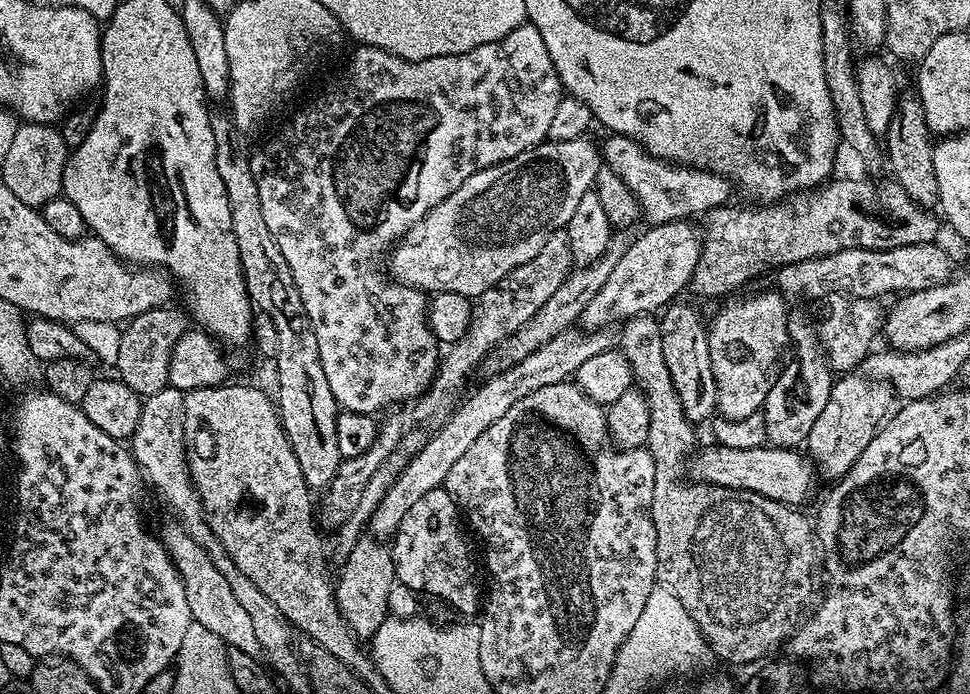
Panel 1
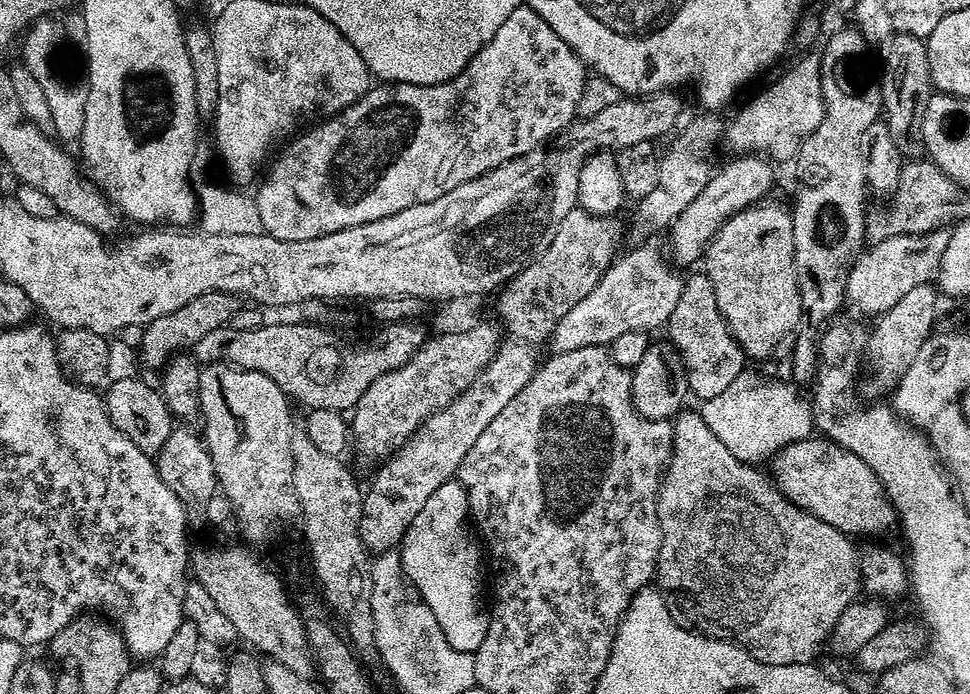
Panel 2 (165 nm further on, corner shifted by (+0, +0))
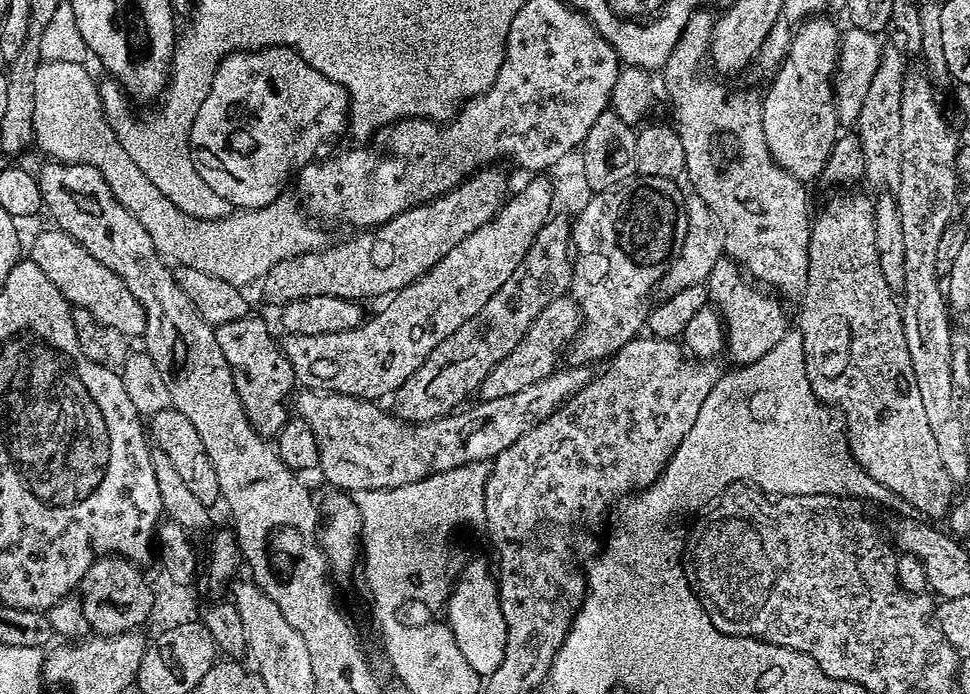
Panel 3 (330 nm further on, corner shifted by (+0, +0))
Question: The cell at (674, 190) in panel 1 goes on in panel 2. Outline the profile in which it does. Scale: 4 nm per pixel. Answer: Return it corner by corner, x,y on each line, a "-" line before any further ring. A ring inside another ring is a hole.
813,54
813,56
804,56
792,69
789,70
785,76
780,77
774,84
770,85
765,92
760,92
753,98
749,104
744,104
740,108
740,113
731,121
727,121
724,135
722,137
723,143
728,143
729,153
732,154
755,154
757,156
763,156
769,161
777,162
776,160
788,160
791,161
796,155
796,151
802,146
802,142
806,138
810,138
810,134
814,134
814,130
818,130
818,126
822,126
822,118
824,117
824,94
822,92
822,78
820,77
820,57

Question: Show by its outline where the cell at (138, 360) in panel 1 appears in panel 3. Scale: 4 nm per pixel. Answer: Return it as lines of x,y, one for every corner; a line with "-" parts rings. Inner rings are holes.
485,166
476,169
471,176
457,184
448,192
444,192
435,200
427,204
417,204
414,208
408,208
398,213
392,220
387,220
371,230
360,230
355,233
353,240
344,240
341,244
332,244
321,247
311,252
299,252
270,266
265,276
260,276
253,284
247,285
246,295
249,305
256,306
259,300
265,300
268,304
283,306
289,301
300,298
308,298
311,295
336,295
338,298
365,302
375,296
391,297
393,294
412,284
419,276
429,272
462,238
474,234
478,226
490,222
500,210
500,205
505,203
509,195
508,176
500,166

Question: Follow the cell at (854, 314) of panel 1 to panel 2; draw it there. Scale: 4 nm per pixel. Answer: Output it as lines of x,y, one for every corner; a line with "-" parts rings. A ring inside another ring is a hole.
948,228
930,230
926,234
898,234
882,242
865,247
848,275
846,300
869,318
890,310
914,286
929,283
939,273
942,254
950,246
951,231

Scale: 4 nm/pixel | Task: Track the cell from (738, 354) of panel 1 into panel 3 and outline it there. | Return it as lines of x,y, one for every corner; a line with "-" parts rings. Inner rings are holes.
697,10
662,69
664,88
672,99
670,120
686,154
686,180
718,218
724,231
724,256
736,261
753,281
796,302
808,281
812,225
807,187
773,160
762,130
761,97
752,92
727,92
715,80
708,65
713,23
713,13

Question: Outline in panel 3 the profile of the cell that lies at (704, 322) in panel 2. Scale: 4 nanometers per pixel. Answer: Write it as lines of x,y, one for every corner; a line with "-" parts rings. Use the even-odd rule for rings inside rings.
721,258
714,262
706,287
709,301
724,322
726,356
733,360
733,365
743,366
758,362
762,354
770,354
770,350
774,350
774,346
778,346
778,342
782,342
782,338
790,331
788,316
779,304
781,301
771,291
753,283
736,261

